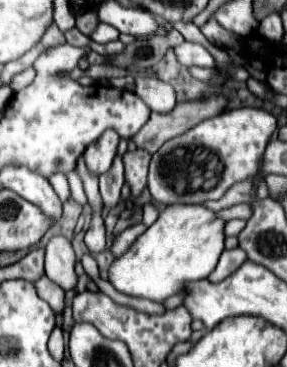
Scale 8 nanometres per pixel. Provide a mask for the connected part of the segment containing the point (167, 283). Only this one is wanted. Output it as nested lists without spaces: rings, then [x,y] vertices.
[[[193,204],[191,206],[167,206],[159,214],[159,218],[131,244],[131,248],[123,256],[113,260],[113,264],[109,266],[109,282],[121,294],[127,294],[133,298],[147,298],[153,302],[165,302],[169,296],[175,296],[181,290],[185,290],[189,282],[203,280],[215,270],[217,260],[223,252],[223,240],[225,240],[223,226],[225,222],[215,218],[215,214],[203,206],[193,206]]]

